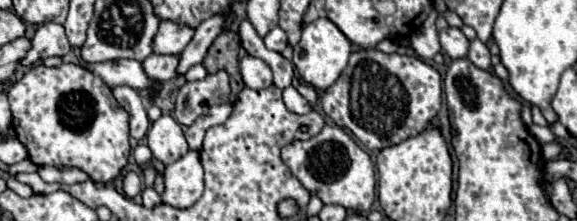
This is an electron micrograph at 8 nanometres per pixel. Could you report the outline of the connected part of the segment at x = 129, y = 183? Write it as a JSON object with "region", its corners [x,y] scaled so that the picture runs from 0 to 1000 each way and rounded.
{"region":[[[218,778],[211,824],[215,824],[215,833],[211,833],[211,860],[215,860],[215,878],[218,878],[222,896],[232,896],[232,887],[243,878],[243,860],[246,860],[246,824],[243,824],[239,787],[232,787],[232,778]]]}

